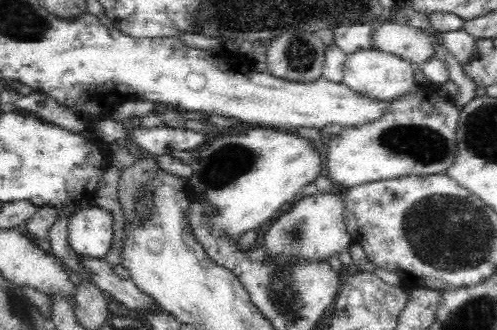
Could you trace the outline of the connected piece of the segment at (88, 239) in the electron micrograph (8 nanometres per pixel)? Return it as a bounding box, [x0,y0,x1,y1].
[67,208,112,259]

